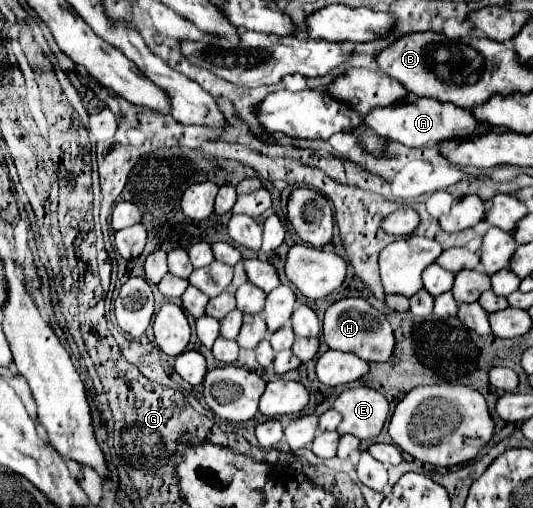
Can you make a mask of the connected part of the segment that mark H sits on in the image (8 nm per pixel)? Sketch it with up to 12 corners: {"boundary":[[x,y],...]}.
{"boundary":[[343,297],[327,307],[329,349],[387,361],[395,345],[385,315]]}

